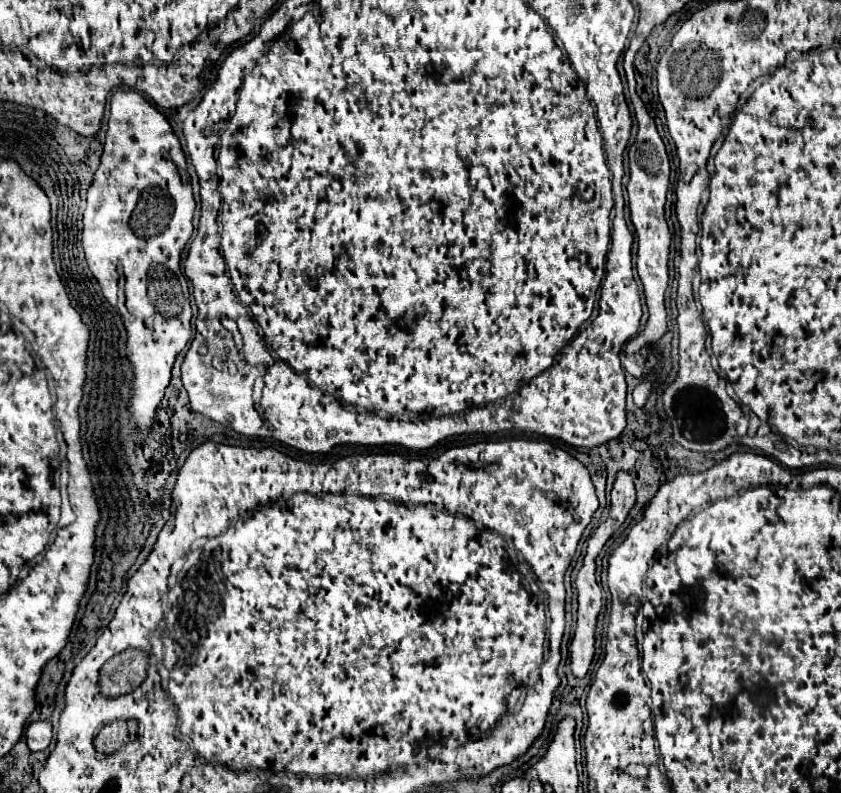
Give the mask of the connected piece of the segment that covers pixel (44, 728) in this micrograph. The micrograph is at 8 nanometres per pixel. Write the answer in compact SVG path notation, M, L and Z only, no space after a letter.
M35 721L27 727L27 745L31 751L43 751L53 739L53 727L47 721Z

